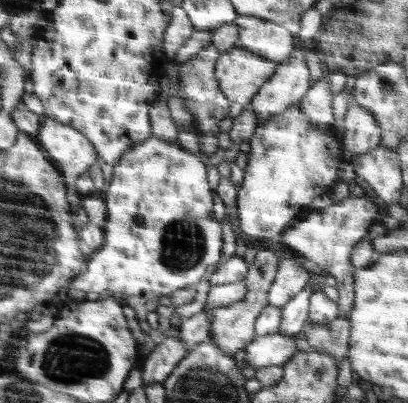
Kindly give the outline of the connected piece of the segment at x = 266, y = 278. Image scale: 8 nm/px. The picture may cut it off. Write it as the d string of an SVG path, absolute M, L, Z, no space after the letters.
M266 245L257 247L255 261L248 266L248 273L244 278L245 284L248 285L248 294L245 298L225 307L209 308L209 311L212 311L212 319L208 324L208 337L214 338L224 352L234 355L256 338L256 318L268 304L268 292L275 280L277 269L277 256Z

